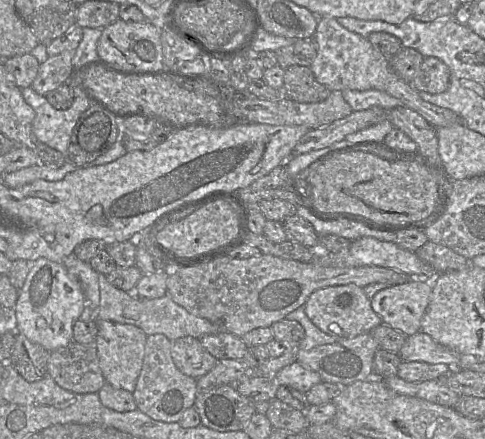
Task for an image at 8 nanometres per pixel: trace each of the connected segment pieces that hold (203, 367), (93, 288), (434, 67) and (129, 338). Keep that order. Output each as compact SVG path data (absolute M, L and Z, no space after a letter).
M184 337L172 342L171 356L176 367L194 379L207 374L218 361L194 337Z
M72 252L63 265L67 271L77 279L86 298L86 304L97 310L100 305L99 274L89 264L81 261Z
M424 57L423 63L410 82L418 92L439 94L447 90L450 83L448 66L436 57Z
M98 321L98 332L95 347L99 366L106 383L118 389L134 392L140 375L147 336L143 330L132 324L121 324L112 321Z

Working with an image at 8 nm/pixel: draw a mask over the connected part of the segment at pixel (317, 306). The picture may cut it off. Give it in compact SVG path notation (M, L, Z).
M355 284L328 286L315 290L304 304L305 313L312 323L326 334L336 338L354 338L369 333L382 324L371 307L371 301L363 288Z

